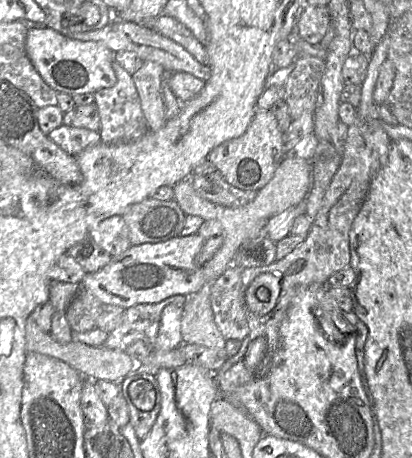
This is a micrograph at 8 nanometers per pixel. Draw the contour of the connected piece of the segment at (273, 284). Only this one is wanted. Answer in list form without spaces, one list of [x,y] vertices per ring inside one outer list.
[[[263,273],[255,277],[245,288],[244,298],[251,314],[263,316],[271,312],[281,293],[279,276]]]

